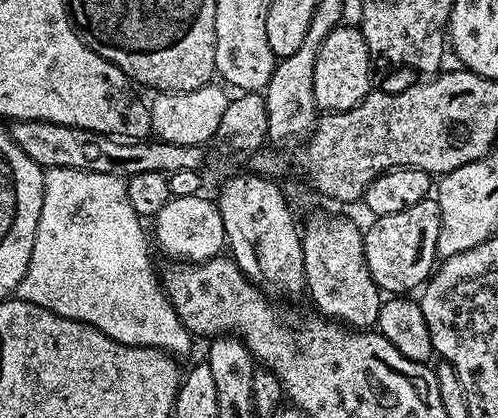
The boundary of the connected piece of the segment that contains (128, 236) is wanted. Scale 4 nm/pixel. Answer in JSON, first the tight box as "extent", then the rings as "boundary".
{"extent":[17,168,192,358],"boundary":[[[71,168],[45,169],[40,222],[36,226],[32,258],[18,287],[17,299],[32,302],[77,324],[87,324],[118,344],[159,348],[175,358],[183,358],[190,352],[192,333],[182,325],[182,319],[167,298],[159,273],[154,273],[150,248],[146,245],[148,232],[142,229],[142,224],[143,217],[138,216],[136,210],[132,210],[132,202],[128,202],[123,177]]]}

